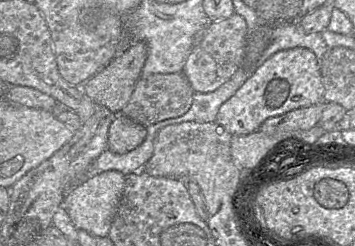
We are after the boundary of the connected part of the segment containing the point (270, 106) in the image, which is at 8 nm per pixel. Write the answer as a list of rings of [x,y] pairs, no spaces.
[[[296,47],[279,51],[258,64],[236,93],[221,105],[215,122],[231,135],[242,136],[257,131],[269,118],[319,102],[324,101],[318,59],[311,50]]]

